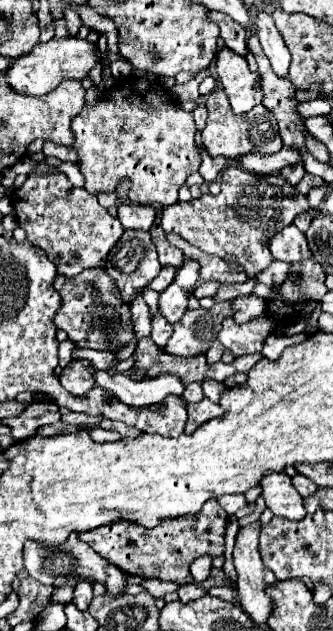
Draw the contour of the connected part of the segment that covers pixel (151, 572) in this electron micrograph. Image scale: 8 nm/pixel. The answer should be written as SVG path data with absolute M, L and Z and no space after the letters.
M208 500L200 510L200 514L166 520L164 524L160 524L160 528L144 528L130 520L116 520L108 526L80 532L78 536L80 540L88 542L100 556L108 558L108 562L120 566L120 570L132 576L174 580L178 584L188 584L194 582L190 574L190 564L196 558L204 554L208 556L224 554L224 534L226 534L228 514L220 508L216 500Z

